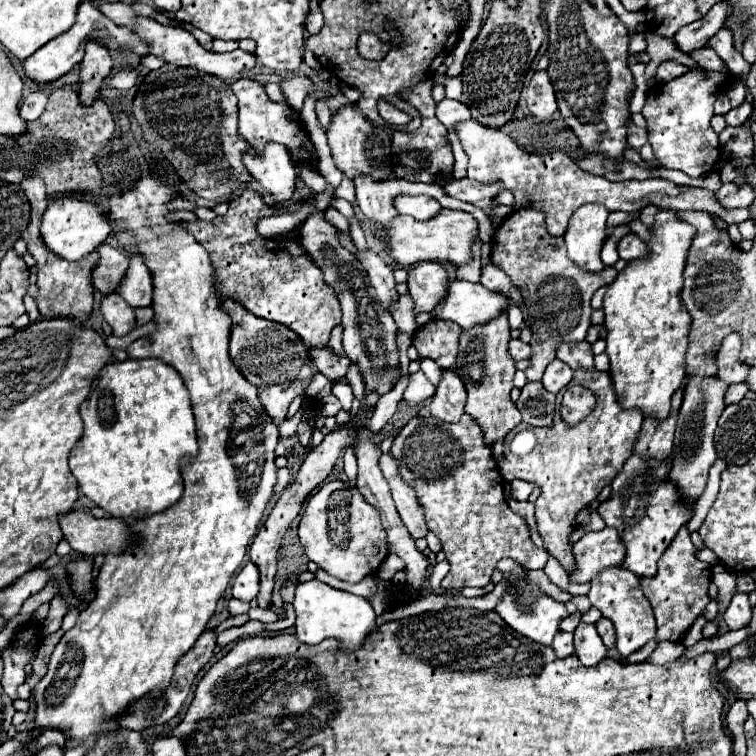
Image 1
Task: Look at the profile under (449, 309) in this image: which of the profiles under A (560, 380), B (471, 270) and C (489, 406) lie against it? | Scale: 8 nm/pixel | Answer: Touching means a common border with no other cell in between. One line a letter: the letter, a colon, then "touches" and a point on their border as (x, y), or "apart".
A: apart
B: touches (464, 280)
C: touches (485, 322)

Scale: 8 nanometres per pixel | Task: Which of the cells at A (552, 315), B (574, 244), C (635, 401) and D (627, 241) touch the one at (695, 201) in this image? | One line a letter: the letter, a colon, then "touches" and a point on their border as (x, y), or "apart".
A: touches (544, 220)
B: touches (579, 207)
C: touches (669, 208)
D: apart

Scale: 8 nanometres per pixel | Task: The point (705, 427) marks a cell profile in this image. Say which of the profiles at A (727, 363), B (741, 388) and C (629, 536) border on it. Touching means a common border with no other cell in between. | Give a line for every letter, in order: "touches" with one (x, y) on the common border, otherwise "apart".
A: touches (722, 380)
B: touches (725, 394)
C: touches (676, 483)

